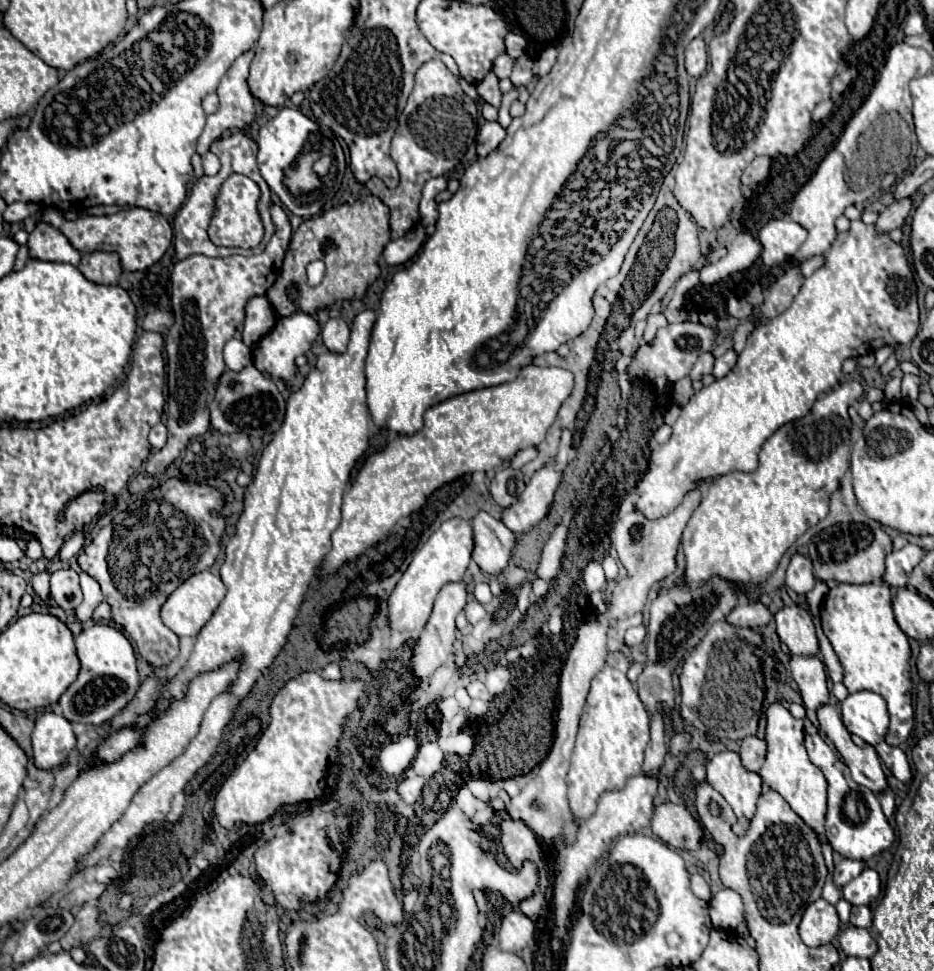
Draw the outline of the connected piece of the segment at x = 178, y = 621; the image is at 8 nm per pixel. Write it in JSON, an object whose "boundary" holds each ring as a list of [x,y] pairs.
{"boundary":[[[201,571],[193,577],[189,577],[187,581],[183,581],[171,593],[171,597],[167,599],[167,603],[161,609],[161,619],[177,637],[195,637],[201,631],[201,627],[209,621],[209,617],[215,613],[215,609],[219,607],[223,597],[225,597],[223,581],[209,571]]]}

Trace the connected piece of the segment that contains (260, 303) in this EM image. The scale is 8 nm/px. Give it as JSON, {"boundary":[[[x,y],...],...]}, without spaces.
{"boundary":[[[253,297],[247,303],[247,319],[243,329],[243,343],[247,347],[253,347],[269,329],[273,329],[277,321],[277,315],[273,313],[273,307],[269,305],[267,297]]]}

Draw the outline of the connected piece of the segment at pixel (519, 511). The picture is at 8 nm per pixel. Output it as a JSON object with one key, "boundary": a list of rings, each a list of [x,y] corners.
{"boundary":[[[553,461],[545,463],[533,473],[529,485],[521,493],[519,507],[513,505],[509,509],[503,509],[501,521],[513,533],[525,533],[535,527],[543,517],[547,517],[549,505],[553,503],[553,495],[561,485],[561,477],[563,473],[555,469]]]}

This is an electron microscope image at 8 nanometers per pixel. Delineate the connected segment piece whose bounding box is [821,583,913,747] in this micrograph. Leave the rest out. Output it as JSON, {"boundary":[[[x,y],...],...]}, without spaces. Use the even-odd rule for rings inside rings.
{"boundary":[[[839,583],[829,591],[825,605],[821,609],[821,625],[831,641],[843,669],[845,669],[845,687],[855,691],[873,691],[879,693],[889,707],[891,725],[889,737],[885,741],[893,747],[899,747],[913,729],[913,711],[911,711],[911,645],[907,635],[899,629],[893,615],[893,593],[887,583],[873,585],[845,585]]]}

